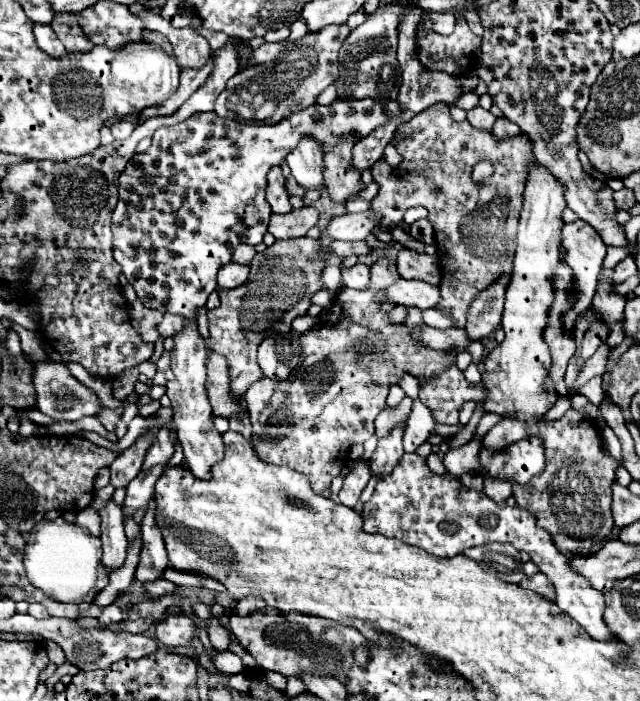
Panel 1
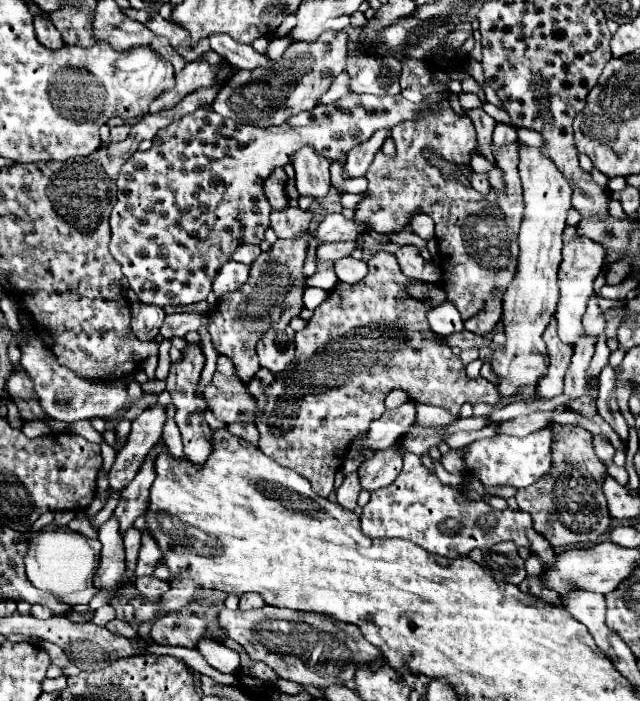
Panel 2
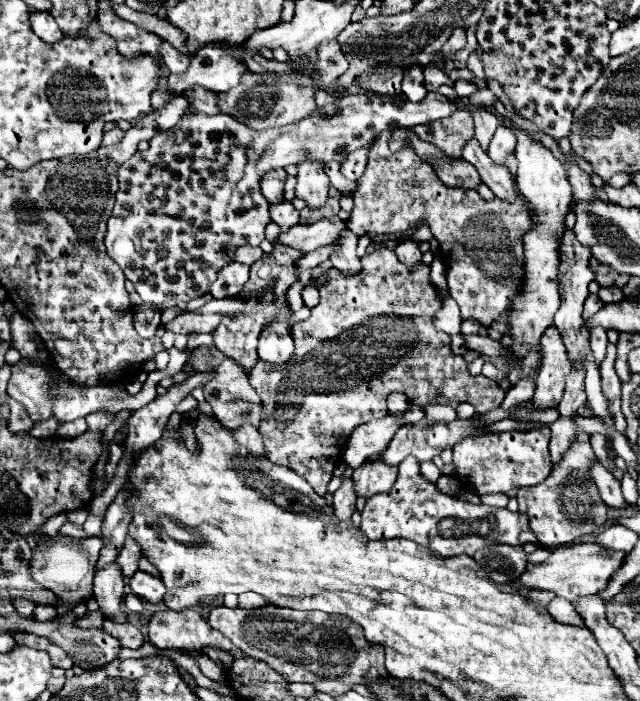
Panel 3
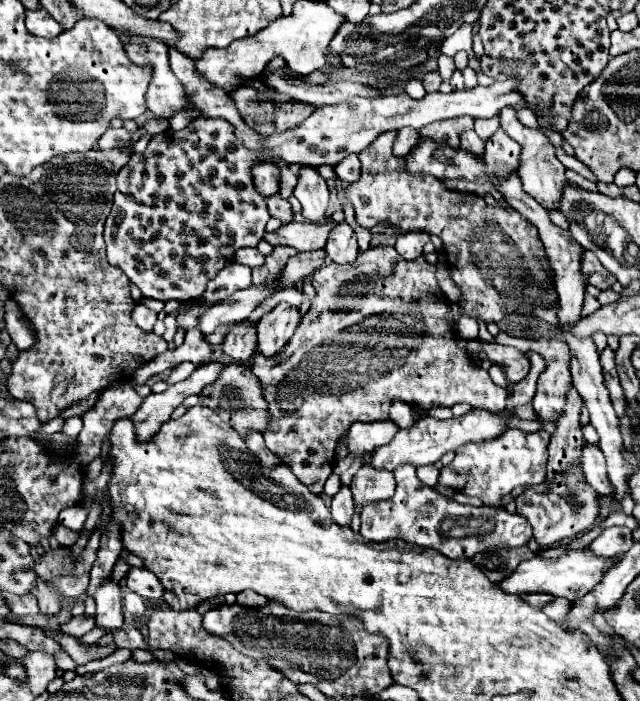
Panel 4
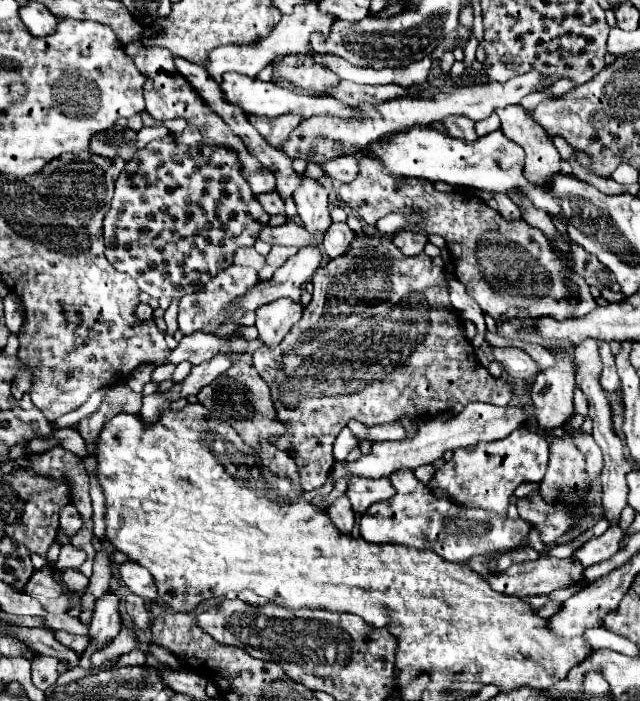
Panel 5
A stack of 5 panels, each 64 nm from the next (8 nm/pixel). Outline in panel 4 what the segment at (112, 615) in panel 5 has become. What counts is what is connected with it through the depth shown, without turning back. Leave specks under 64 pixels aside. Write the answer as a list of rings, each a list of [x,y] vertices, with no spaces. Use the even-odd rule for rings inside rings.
[[[110,580],[104,582],[94,598],[96,598],[96,628],[104,628],[106,632],[116,632],[124,624],[122,596],[118,584]]]

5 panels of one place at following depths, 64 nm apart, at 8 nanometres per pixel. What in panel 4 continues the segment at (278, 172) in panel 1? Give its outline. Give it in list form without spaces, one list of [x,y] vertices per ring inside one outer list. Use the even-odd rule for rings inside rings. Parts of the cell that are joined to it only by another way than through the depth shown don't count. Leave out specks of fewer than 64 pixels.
[[[258,162],[252,166],[252,178],[254,178],[254,188],[258,190],[258,194],[262,196],[272,196],[278,192],[278,168],[274,164],[264,164]]]

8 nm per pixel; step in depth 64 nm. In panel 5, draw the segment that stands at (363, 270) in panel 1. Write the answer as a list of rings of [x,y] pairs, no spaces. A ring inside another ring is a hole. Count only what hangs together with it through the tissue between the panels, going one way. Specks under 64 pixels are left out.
[[[332,224],[324,234],[322,248],[330,258],[336,258],[338,254],[344,254],[352,238],[354,238],[354,232],[348,228],[348,224]]]

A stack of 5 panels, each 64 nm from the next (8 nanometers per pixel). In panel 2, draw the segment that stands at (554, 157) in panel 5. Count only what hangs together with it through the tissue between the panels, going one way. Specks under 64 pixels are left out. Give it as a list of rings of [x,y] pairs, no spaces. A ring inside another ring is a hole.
[[[520,142],[520,178],[524,190],[524,222],[520,226],[518,244],[518,272],[504,294],[504,334],[506,344],[496,348],[492,370],[500,376],[500,394],[502,398],[512,400],[534,400],[536,398],[536,382],[540,374],[544,374],[548,366],[546,344],[542,334],[550,324],[556,306],[558,306],[558,286],[556,272],[562,260],[562,234],[566,228],[566,216],[572,208],[572,188],[566,182],[564,174],[556,168],[556,164],[540,150]]]

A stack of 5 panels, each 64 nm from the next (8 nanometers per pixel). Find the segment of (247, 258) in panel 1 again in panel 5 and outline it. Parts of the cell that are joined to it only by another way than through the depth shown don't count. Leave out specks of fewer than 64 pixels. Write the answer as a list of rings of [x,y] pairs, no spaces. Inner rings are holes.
[[[248,246],[248,248],[236,250],[236,254],[234,254],[234,264],[238,264],[238,266],[250,266],[250,268],[254,268],[254,270],[262,270],[264,258],[254,250],[254,246]]]

